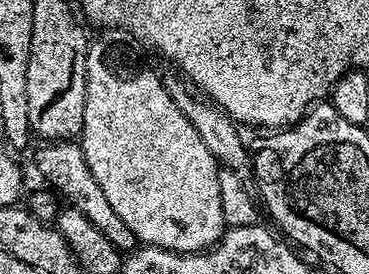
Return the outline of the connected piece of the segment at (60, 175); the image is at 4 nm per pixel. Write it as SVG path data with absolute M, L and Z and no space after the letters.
M74 140L56 141L39 148L43 149L36 151L35 165L39 168L40 175L48 181L46 184L60 198L67 197L66 204L72 209L81 211L81 215L85 215L85 219L89 219L89 223L93 223L93 227L97 227L97 231L101 231L101 235L105 235L105 239L109 239L109 243L113 243L113 247L118 249L120 254L130 254L137 245L133 231L129 231L129 227L125 227L125 222L121 220L121 215L113 211L109 199L105 199L105 191L101 191L101 183L93 179L93 171L89 171L89 163L83 154L82 144Z

